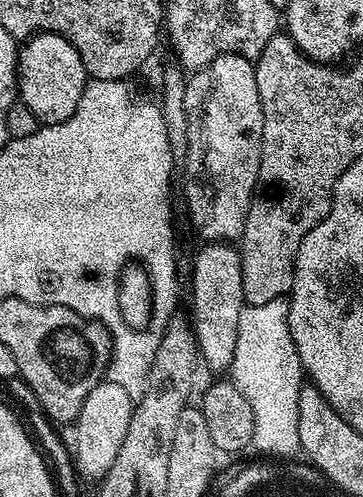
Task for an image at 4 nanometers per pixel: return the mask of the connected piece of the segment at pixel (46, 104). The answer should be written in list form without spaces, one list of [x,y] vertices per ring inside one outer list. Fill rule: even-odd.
[[[40,32],[19,48],[18,99],[33,110],[40,125],[65,122],[77,110],[81,94],[88,82],[87,71],[73,46],[52,32]]]

